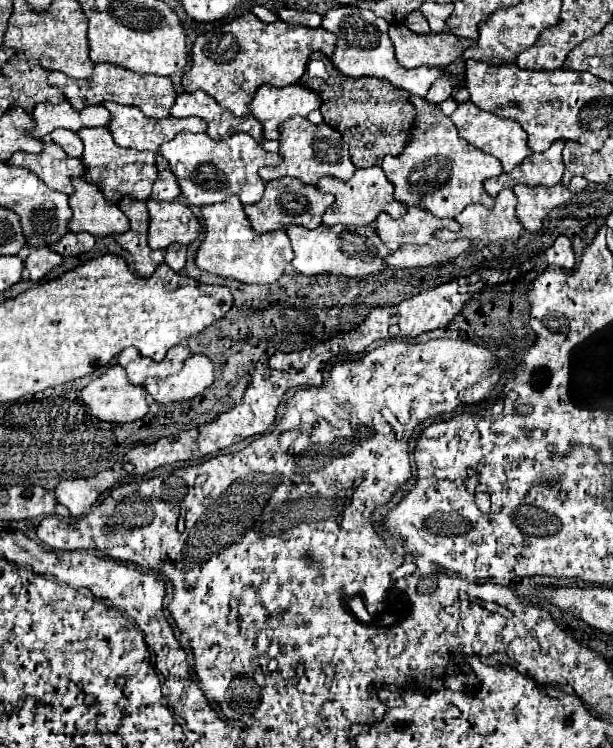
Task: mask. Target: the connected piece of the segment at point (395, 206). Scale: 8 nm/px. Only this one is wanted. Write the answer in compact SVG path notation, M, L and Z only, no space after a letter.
M371 166L371 168L357 170L355 176L351 178L351 182L321 178L317 188L321 192L329 192L329 194L335 196L333 206L323 216L325 226L335 226L335 224L343 224L343 226L367 226L367 224L371 224L373 226L381 212L387 212L393 218L401 218L407 212L407 206L403 206L403 202L397 202L393 198L393 184L387 180L381 166Z

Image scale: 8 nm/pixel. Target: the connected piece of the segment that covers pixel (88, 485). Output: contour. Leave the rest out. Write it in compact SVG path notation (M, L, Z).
M117 464L115 468L101 472L93 478L87 478L87 480L83 480L83 478L63 480L57 486L55 496L71 512L71 516L81 516L97 502L97 498L105 490L113 488L119 482L119 474L121 474L121 468Z

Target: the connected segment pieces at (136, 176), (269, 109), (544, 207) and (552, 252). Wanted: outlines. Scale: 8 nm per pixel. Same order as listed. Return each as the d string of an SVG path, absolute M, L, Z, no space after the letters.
M87 128L87 130L79 130L77 134L85 144L85 152L81 156L83 164L87 166L85 180L89 184L97 184L107 202L119 204L119 200L125 196L129 196L131 200L145 202L151 196L151 188L157 178L155 154L115 146L113 136L109 134L107 128Z
M301 82L285 88L275 88L265 84L257 90L253 102L249 104L251 114L261 120L263 138L267 140L279 138L279 126L287 118L291 118L291 114L307 116L319 106L321 106L321 96L311 88L303 86Z
M575 176L569 182L569 188L563 184L557 184L553 188L547 186L515 186L513 192L517 196L517 218L529 232L539 232L543 228L545 216L565 202L569 202L575 194L583 192L589 186L589 182L583 176Z
M559 236L555 244L543 252L543 262L547 266L557 266L563 270L575 268L575 252L571 246L571 240L567 236Z

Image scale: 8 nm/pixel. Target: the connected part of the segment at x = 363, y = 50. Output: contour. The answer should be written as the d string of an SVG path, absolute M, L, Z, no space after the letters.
M339 6L339 8L333 8L333 10L327 12L327 16L323 18L321 26L327 32L333 32L337 36L337 50L335 50L331 62L345 76L353 76L353 78L361 78L361 76L387 78L389 82L393 82L393 86L403 88L409 94L421 96L421 98L427 96L429 88L439 78L451 80L453 86L461 84L461 80L457 76L451 76L451 74L443 72L437 66L419 66L417 70L407 70L407 68L399 66L399 62L395 58L393 42L387 36L389 24L383 18L375 16L371 10L361 10L361 8L351 8L351 6Z

